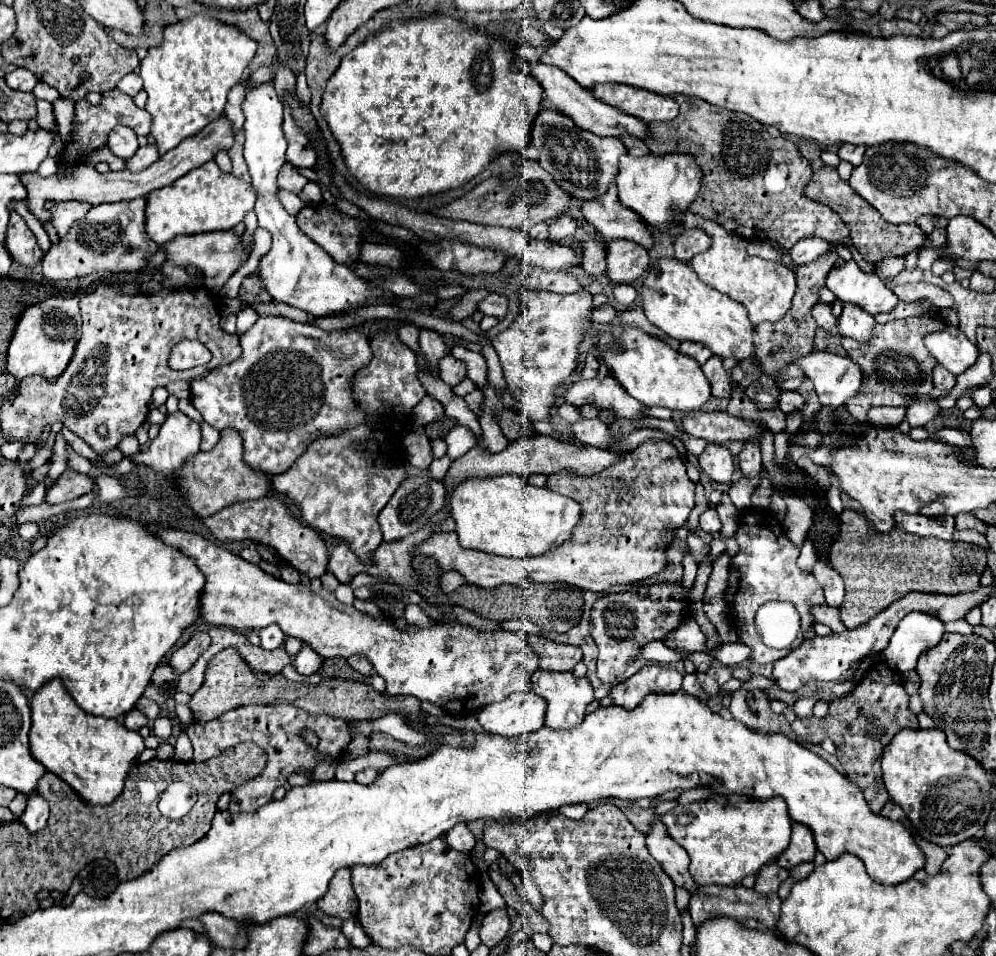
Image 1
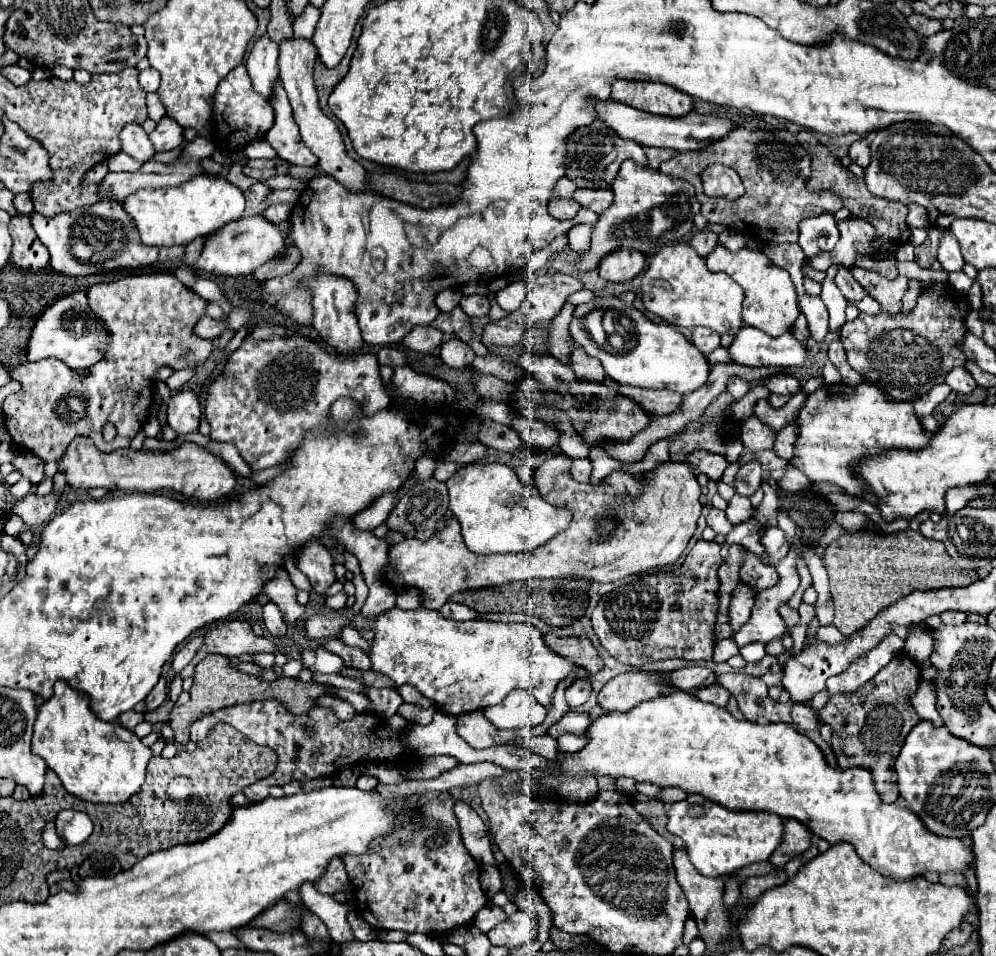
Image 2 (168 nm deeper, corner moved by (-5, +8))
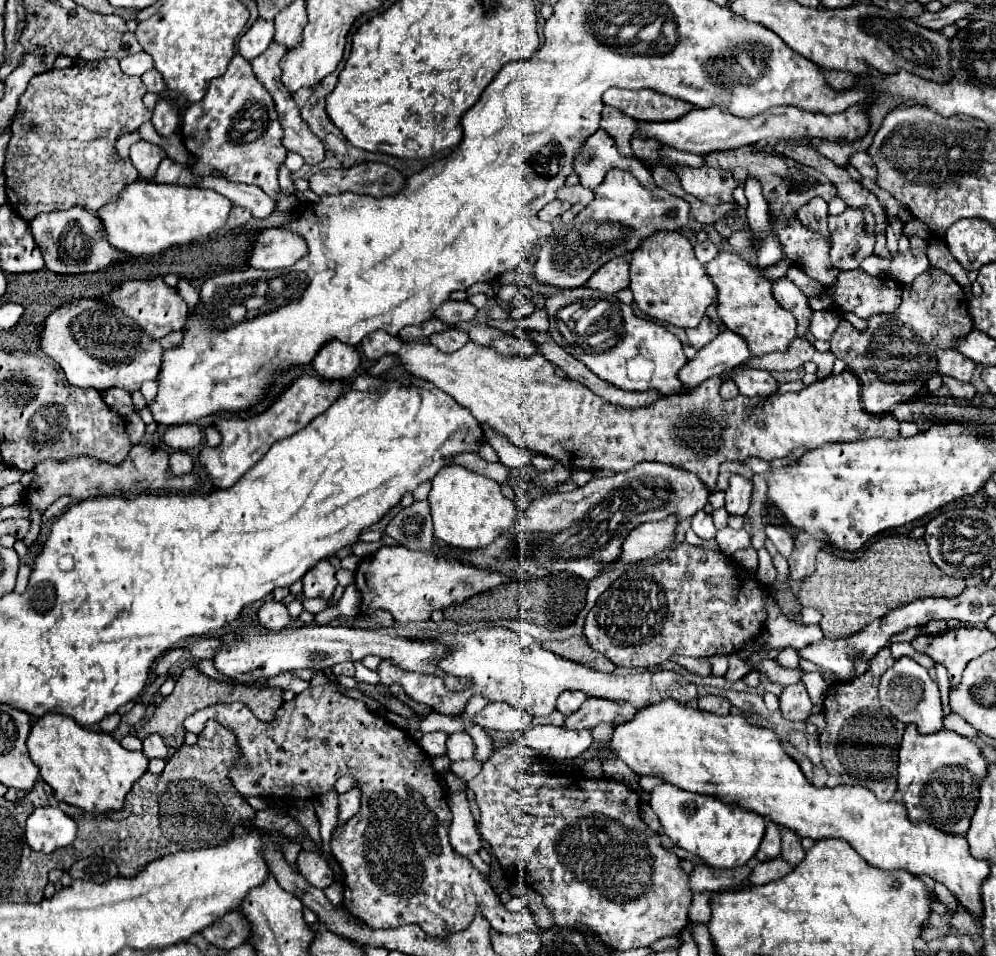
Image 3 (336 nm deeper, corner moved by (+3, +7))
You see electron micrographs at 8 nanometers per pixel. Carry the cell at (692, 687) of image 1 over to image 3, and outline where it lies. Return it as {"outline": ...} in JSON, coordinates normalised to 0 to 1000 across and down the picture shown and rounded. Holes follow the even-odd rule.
{"outline":[[[711,726],[711,728],[703,728],[701,730],[701,741],[703,743],[709,743],[709,745],[717,745],[717,747],[725,747],[727,749],[733,743],[733,734],[731,732],[725,732],[721,728]]]}

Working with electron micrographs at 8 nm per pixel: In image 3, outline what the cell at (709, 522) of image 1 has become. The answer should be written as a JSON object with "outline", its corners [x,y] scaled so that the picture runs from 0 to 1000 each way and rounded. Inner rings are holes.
{"outline":[[[707,533],[699,536],[695,542],[695,554],[705,563],[705,565],[713,565],[719,559],[719,550],[715,546],[715,540],[709,538]]]}

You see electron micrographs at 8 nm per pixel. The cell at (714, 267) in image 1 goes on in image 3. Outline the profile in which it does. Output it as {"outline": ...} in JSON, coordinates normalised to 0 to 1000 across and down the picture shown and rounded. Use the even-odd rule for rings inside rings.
{"outline":[[[723,264],[713,276],[709,276],[709,285],[721,301],[721,331],[727,341],[751,358],[751,364],[757,372],[765,372],[771,368],[787,368],[793,356],[799,351],[799,333],[787,324],[775,310],[775,293],[771,293],[763,280],[755,278],[741,266]]]}

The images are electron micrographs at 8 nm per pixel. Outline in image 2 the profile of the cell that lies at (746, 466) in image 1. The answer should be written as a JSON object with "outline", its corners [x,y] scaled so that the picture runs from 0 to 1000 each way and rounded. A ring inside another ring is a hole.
{"outline":[[[753,482],[753,484],[747,484],[739,495],[737,512],[741,518],[753,520],[763,509],[763,505],[765,505],[765,488],[759,482]]]}

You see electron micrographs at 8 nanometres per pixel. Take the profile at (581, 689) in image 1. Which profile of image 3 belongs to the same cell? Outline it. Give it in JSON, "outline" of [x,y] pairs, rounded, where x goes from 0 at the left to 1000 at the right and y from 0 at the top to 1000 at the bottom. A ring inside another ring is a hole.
{"outline":[[[564,724],[560,734],[558,734],[558,743],[564,745],[566,749],[572,749],[576,743],[580,743],[588,732],[586,724]]]}

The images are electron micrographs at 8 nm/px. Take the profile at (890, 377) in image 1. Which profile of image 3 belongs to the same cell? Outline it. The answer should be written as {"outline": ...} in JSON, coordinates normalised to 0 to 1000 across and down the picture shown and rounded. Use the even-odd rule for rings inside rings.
{"outline":[[[934,280],[916,297],[906,299],[906,318],[896,328],[878,328],[867,347],[845,335],[833,356],[833,366],[847,377],[865,400],[865,421],[876,435],[918,416],[942,385],[942,366],[956,366],[958,356],[976,347],[972,314],[966,299],[950,285]]]}

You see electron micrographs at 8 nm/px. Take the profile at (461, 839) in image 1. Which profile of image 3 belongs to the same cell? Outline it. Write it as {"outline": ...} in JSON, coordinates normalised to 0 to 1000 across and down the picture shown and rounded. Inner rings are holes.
{"outline":[[[454,831],[450,835],[450,843],[454,847],[454,864],[452,864],[452,883],[464,895],[474,895],[484,887],[482,870],[476,860],[476,854],[470,845],[468,831]]]}

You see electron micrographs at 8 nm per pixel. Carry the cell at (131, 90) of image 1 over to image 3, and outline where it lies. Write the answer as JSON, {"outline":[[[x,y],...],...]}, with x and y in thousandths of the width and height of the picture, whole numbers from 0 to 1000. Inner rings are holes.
{"outline":[[[155,71],[149,73],[147,77],[143,77],[141,82],[143,82],[143,88],[147,90],[149,96],[157,96],[157,98],[161,98],[161,96],[167,94],[167,90],[165,90],[165,86],[163,86],[163,79],[161,79]]]}

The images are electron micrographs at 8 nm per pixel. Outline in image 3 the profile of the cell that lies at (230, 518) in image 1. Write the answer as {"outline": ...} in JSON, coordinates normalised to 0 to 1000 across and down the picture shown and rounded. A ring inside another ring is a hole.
{"outline":[[[321,586],[303,605],[305,623],[307,626],[331,626],[335,621],[335,615],[339,613],[335,600],[337,600],[335,592],[331,592],[329,586]]]}

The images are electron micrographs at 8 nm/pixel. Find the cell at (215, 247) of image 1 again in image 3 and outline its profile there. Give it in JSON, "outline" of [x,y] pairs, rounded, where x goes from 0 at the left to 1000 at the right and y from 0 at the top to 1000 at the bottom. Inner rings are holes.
{"outline":[[[267,238],[257,245],[251,262],[251,278],[257,282],[289,280],[307,266],[307,253],[295,243]]]}

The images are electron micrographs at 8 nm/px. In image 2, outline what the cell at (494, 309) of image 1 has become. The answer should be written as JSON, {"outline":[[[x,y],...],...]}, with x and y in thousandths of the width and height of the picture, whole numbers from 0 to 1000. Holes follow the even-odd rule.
{"outline":[[[472,309],[472,311],[464,311],[462,321],[470,332],[484,332],[484,329],[490,329],[492,317],[486,309]]]}

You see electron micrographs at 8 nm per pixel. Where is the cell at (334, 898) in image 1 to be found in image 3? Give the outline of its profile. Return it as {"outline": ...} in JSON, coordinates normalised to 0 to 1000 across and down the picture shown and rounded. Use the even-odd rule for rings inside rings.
{"outline":[[[303,889],[299,893],[299,908],[301,908],[301,914],[305,916],[305,921],[309,925],[313,925],[315,929],[325,931],[325,929],[329,929],[335,923],[335,916],[333,916],[331,906],[317,891]]]}

